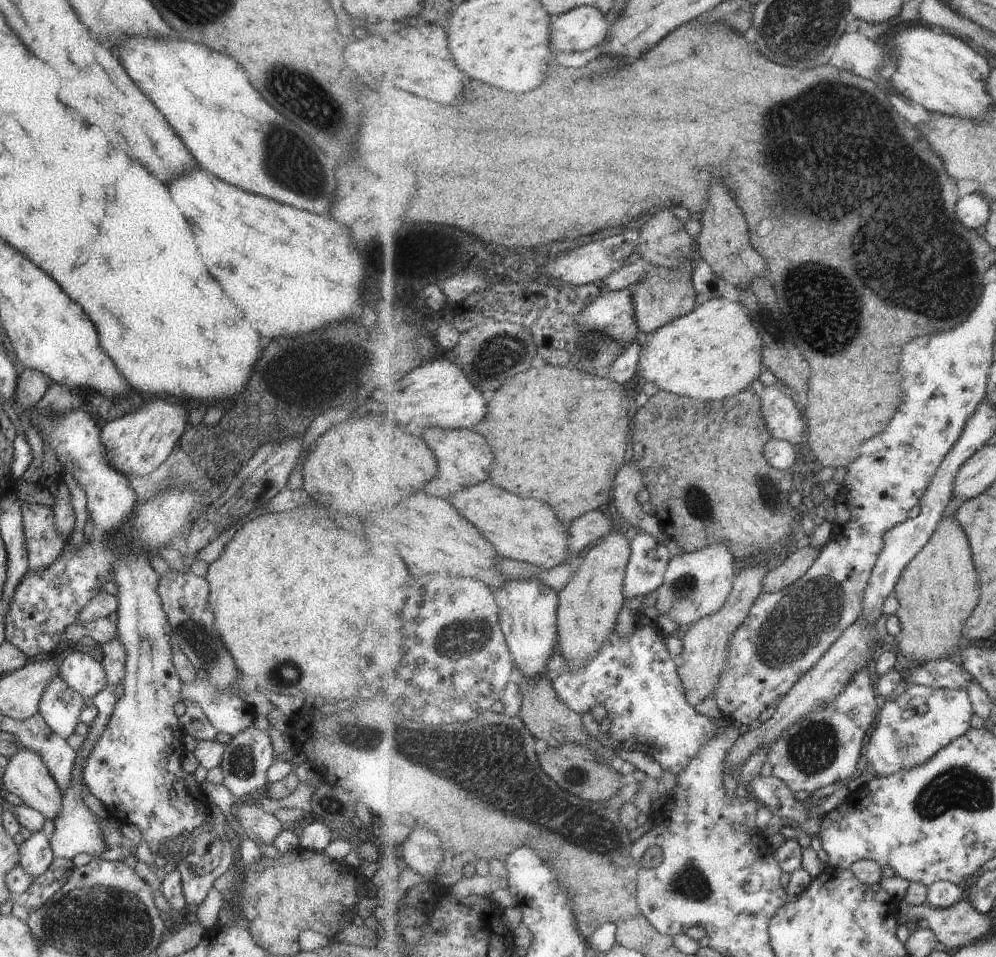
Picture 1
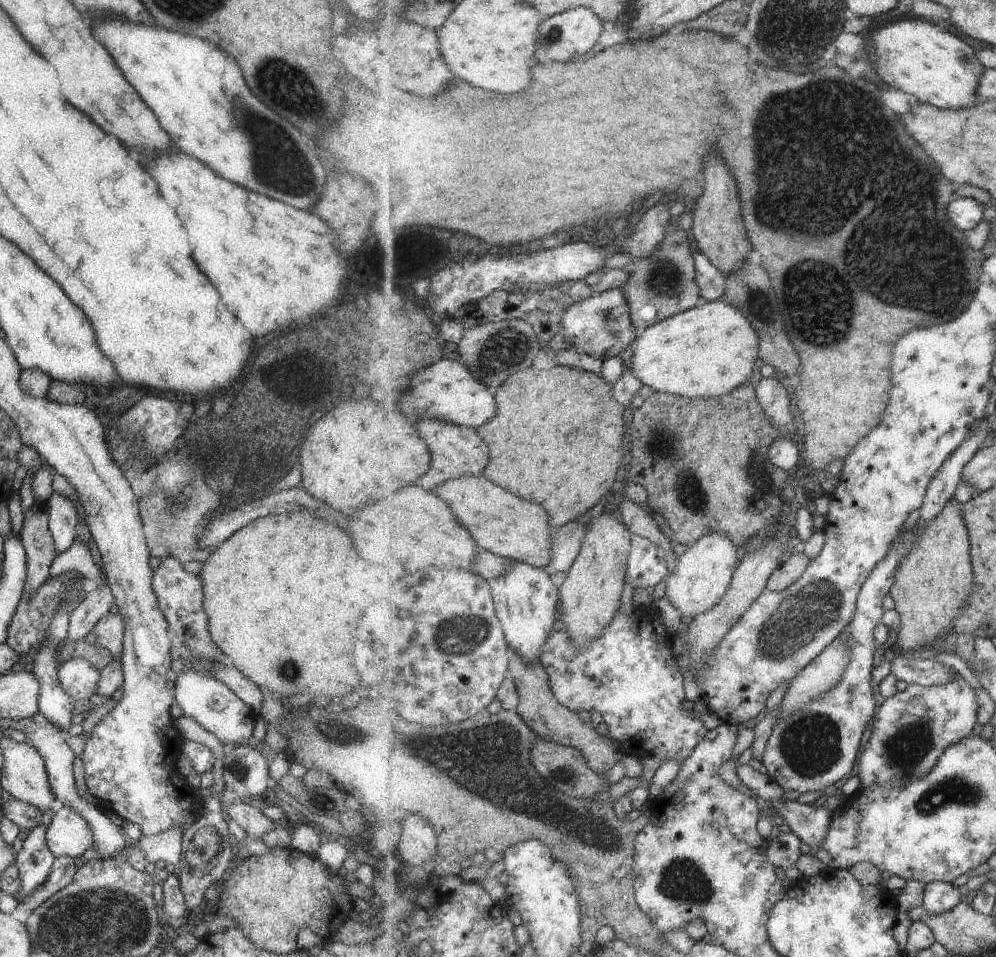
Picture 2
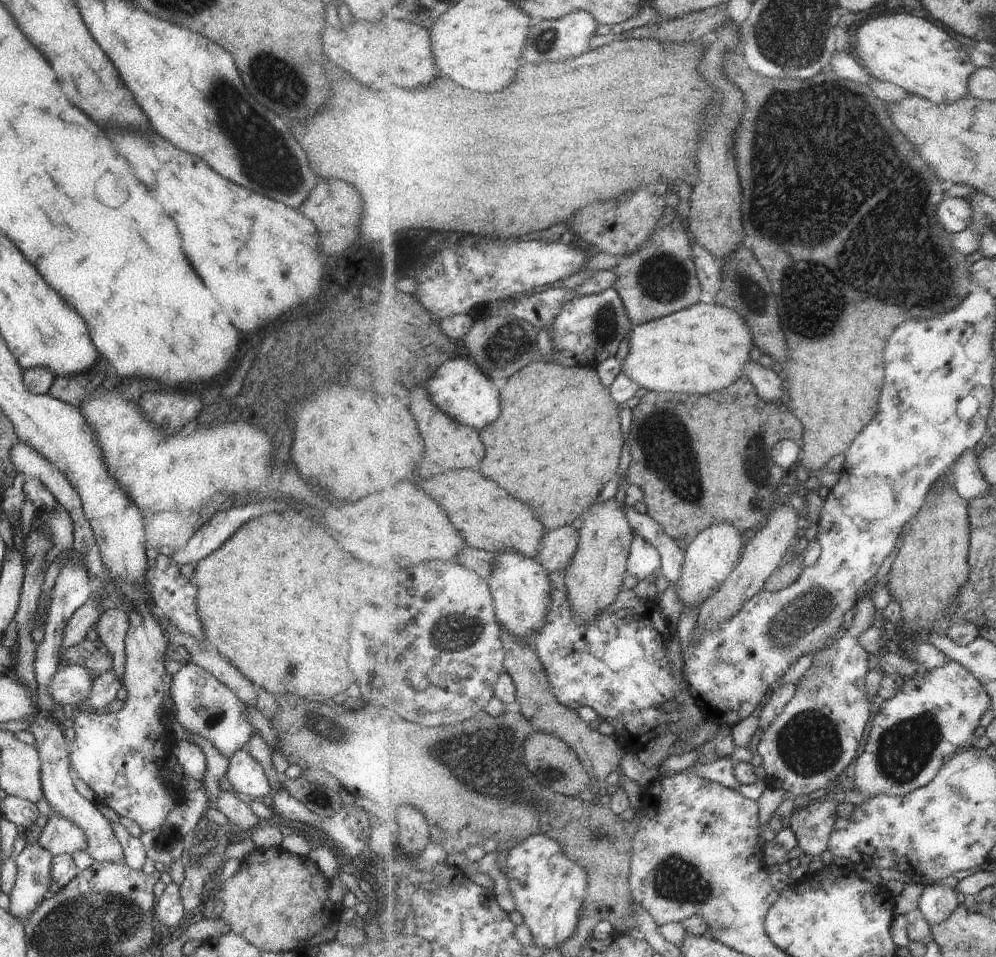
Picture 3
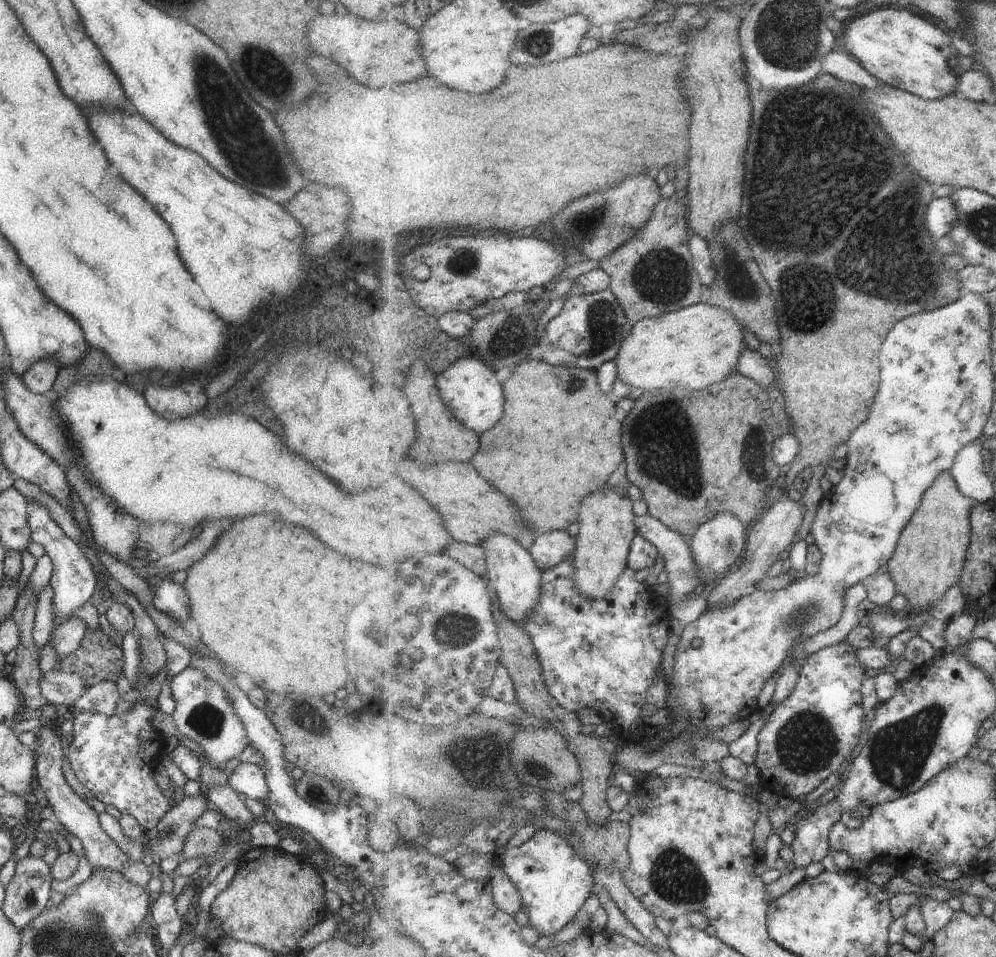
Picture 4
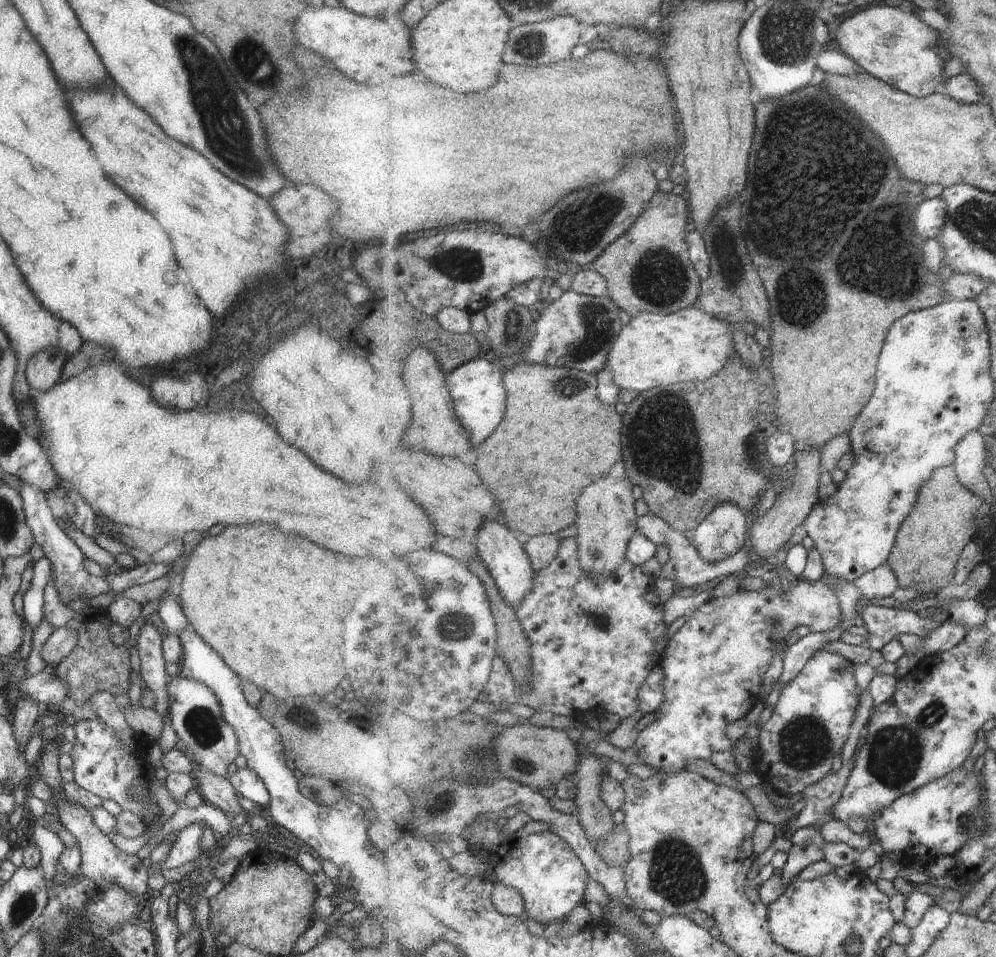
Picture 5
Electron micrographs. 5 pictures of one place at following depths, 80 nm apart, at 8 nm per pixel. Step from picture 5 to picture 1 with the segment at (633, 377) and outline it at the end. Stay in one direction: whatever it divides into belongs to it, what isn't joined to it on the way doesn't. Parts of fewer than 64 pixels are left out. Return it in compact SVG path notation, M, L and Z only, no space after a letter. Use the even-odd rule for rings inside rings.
M721 297L711 299L706 303L698 306L692 313L678 318L676 321L670 322L668 325L662 326L658 331L648 335L648 342L645 347L641 348L638 370L643 376L643 381L653 382L656 384L659 390L669 391L670 393L678 394L679 396L688 396L691 399L704 400L705 402L722 401L730 399L732 396L739 394L747 390L763 374L766 370L763 360L764 342L759 332L759 328L756 327L753 318L751 318L747 308L743 303L740 303L737 299L731 299L727 297Z

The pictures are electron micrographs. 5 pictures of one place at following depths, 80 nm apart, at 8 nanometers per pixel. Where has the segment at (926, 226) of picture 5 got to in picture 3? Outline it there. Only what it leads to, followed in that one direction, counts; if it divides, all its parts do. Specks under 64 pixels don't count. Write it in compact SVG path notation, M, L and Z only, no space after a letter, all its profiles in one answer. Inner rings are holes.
M948 197L938 207L939 222L950 233L961 232L972 226L974 208L965 197Z

